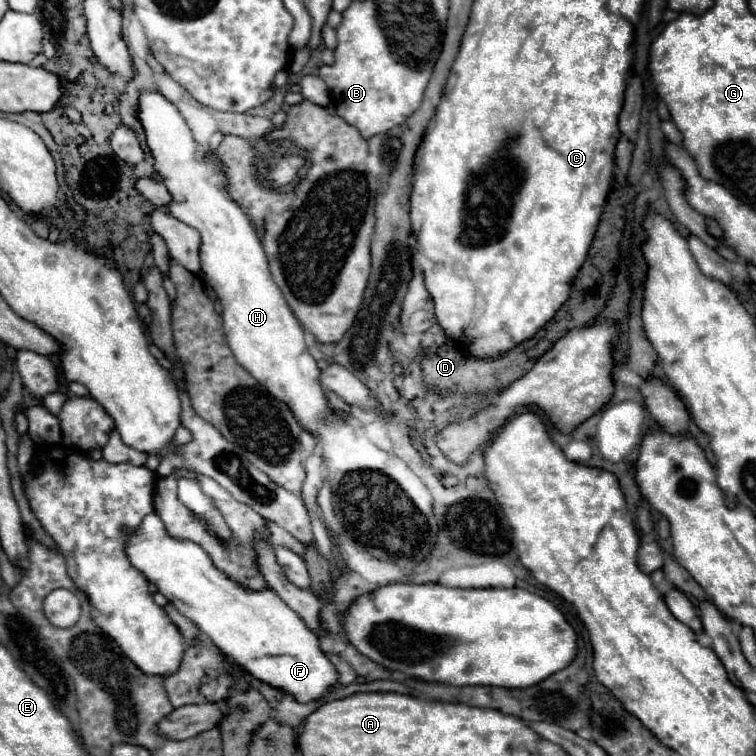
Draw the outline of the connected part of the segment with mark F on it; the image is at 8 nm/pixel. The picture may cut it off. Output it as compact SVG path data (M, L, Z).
M155 512L147 514L135 530L127 530L125 554L203 636L255 680L291 694L297 702L315 702L339 684L339 674L321 652L319 638L273 590L249 592L235 584L213 566L199 544L169 536Z

